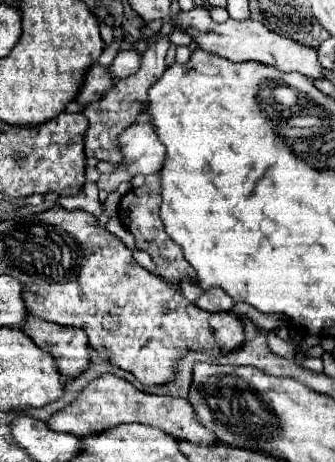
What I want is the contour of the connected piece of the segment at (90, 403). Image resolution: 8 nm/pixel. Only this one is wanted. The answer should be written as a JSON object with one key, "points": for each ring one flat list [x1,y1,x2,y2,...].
{"points":[[101,375,99,379,95,379,93,383,89,383,77,397,77,401,73,401,67,409,55,413,47,425,55,431,63,431,63,433,73,433,77,437,85,437,91,433,101,433,107,429,113,429,119,423,143,423,143,425,151,425,157,427,161,431,171,433,175,439,181,441,191,441,197,445,217,445,217,437,213,431,205,429,201,425,201,421,195,417,193,405,185,399,175,399,175,397,165,397,165,395,149,395,143,393,139,389,135,389,129,381,119,379,115,375]]}

